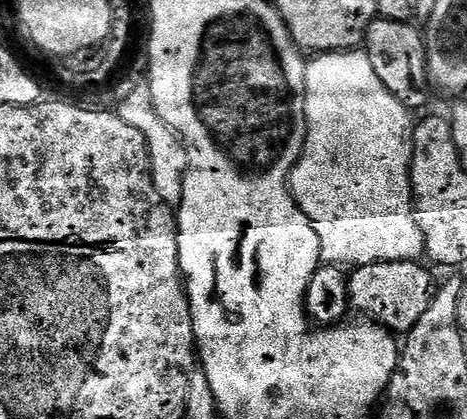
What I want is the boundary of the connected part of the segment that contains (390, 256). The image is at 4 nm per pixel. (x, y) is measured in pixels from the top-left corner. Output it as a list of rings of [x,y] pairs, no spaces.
[[[348,49],[345,51],[332,51],[319,53],[308,62],[305,73],[305,117],[307,118],[307,140],[303,146],[303,155],[295,168],[291,170],[289,186],[295,204],[311,219],[313,229],[321,245],[321,259],[327,265],[346,265],[348,268],[364,267],[370,263],[381,261],[397,261],[398,259],[418,260],[424,254],[423,234],[415,216],[415,204],[411,194],[411,133],[413,130],[412,112],[403,106],[385,85],[381,85],[381,77],[373,70],[366,50]]]

